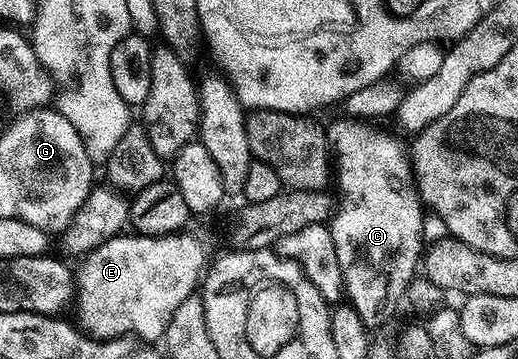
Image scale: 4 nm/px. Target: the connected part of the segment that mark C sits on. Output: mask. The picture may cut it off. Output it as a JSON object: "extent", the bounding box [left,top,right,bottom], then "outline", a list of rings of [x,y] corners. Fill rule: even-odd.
{"extent":[326,117,426,329],"outline":[[[338,117],[332,124],[327,124],[326,134],[331,147],[334,152],[334,179],[340,182],[340,191],[344,194],[344,200],[340,203],[340,209],[331,216],[330,226],[332,228],[332,236],[334,237],[334,250],[338,253],[338,265],[342,265],[342,281],[344,282],[344,294],[347,302],[351,303],[352,308],[358,313],[358,317],[364,322],[364,326],[368,329],[380,327],[392,314],[396,311],[396,306],[402,303],[405,298],[405,291],[410,285],[412,279],[418,275],[418,264],[422,259],[422,249],[420,247],[424,243],[423,239],[423,223],[426,214],[425,208],[422,206],[419,196],[414,188],[414,181],[412,178],[412,167],[410,164],[410,155],[402,144],[394,139],[388,137],[377,137],[375,131],[372,129],[373,124],[368,121],[361,121],[358,119],[346,119]]]}

